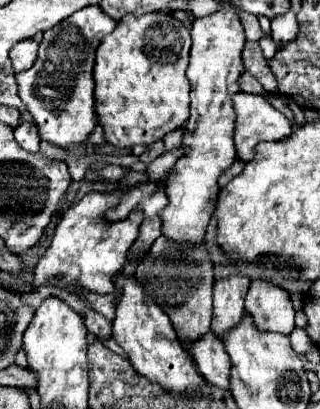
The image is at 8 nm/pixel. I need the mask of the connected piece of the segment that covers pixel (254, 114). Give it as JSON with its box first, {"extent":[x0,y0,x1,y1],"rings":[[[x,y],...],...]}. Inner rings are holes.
{"extent":[232,93,292,163],"rings":[[[236,93],[232,105],[236,113],[234,145],[240,161],[248,163],[254,157],[254,145],[260,141],[282,141],[292,135],[292,123],[264,97]]]}

